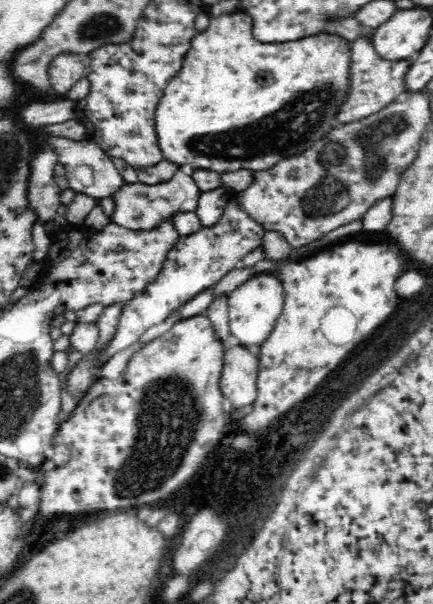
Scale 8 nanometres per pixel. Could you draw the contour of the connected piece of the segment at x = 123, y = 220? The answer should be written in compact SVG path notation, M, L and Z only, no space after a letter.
M179 169L174 173L174 177L166 183L154 185L140 181L133 184L125 183L112 195L115 206L111 221L120 227L134 231L154 229L155 225L171 218L176 213L195 211L201 192L194 178L191 175L184 174Z

